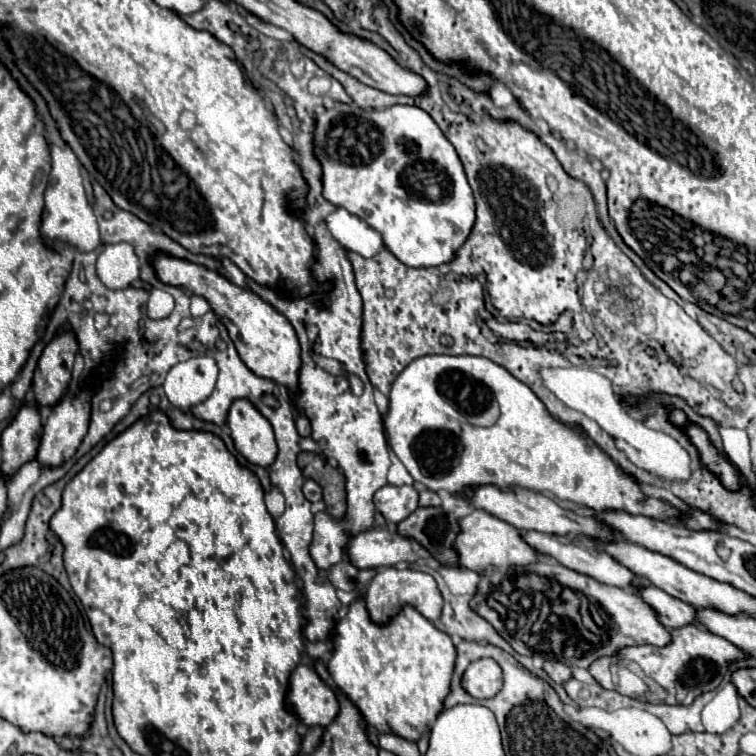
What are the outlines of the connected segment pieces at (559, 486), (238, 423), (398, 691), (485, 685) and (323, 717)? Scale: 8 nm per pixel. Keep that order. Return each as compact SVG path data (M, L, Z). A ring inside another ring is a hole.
M426 355L416 361L412 361L392 383L392 389L388 393L388 411L384 417L384 427L388 435L388 443L392 451L398 455L398 459L406 465L408 473L414 477L414 481L424 483L432 491L450 491L450 493L462 493L474 485L496 485L500 489L508 489L510 485L520 485L526 489L534 489L546 495L556 497L558 501L576 503L582 507L590 507L592 511L604 511L604 509L622 509L634 515L646 515L654 519L674 519L674 513L678 509L672 509L660 499L646 497L634 479L628 475L622 475L622 471L614 461L610 461L600 447L594 447L592 451L586 449L586 441L574 433L572 427L554 421L550 413L546 413L546 407L534 391L512 377L502 365L476 355ZM474 391L488 391L498 407L500 417L490 427L478 427L466 421L464 409L468 403L480 403L482 395L474 395Z
M234 401L228 413L228 427L236 449L254 465L270 467L276 459L278 447L274 429L250 401Z
M356 599L352 601L348 615L336 621L332 643L334 651L328 663L328 673L334 685L356 705L364 723L372 725L380 735L392 733L414 743L424 737L444 709L444 699L450 695L450 679L456 663L456 647L452 639L424 619L414 607L404 607L394 619L390 619L390 623L376 625L370 621L364 601Z
M478 659L468 665L462 685L472 697L494 697L502 689L502 669L494 659Z
M314 661L300 663L292 671L286 703L288 709L296 713L306 725L326 727L336 719L340 711L336 691L320 679Z

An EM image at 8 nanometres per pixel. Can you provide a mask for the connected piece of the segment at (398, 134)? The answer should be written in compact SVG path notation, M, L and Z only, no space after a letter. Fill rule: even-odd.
M334 103L332 109L326 109L324 113L316 115L314 121L314 133L312 133L312 141L314 141L314 155L322 165L322 195L332 203L332 205L342 205L344 209L348 209L352 215L360 217L364 223L368 223L380 237L382 243L388 251L392 251L392 255L402 261L406 267L434 267L434 265L442 265L446 261L454 259L454 253L462 247L462 241L466 241L472 225L474 225L474 197L472 197L472 189L466 181L466 173L464 167L460 163L460 157L454 149L454 145L446 139L446 135L440 131L440 127L434 123L434 119L418 109L418 107L408 107L408 105L394 105L382 111L366 111L360 109L356 103Z

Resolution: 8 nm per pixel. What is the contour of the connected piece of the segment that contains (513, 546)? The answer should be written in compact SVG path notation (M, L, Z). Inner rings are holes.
M474 509L468 517L460 519L460 525L462 525L462 533L458 535L458 541L456 541L456 549L460 553L460 567L480 573L488 567L496 569L496 567L510 567L510 565L526 565L536 561L538 557L534 549L530 549L522 541L520 533L512 525L508 525L502 519L496 519L494 515L482 509Z

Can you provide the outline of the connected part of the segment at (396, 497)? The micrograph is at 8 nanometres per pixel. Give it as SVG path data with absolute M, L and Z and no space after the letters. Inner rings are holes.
M384 485L376 491L374 505L386 521L398 523L418 509L418 493L412 485Z

